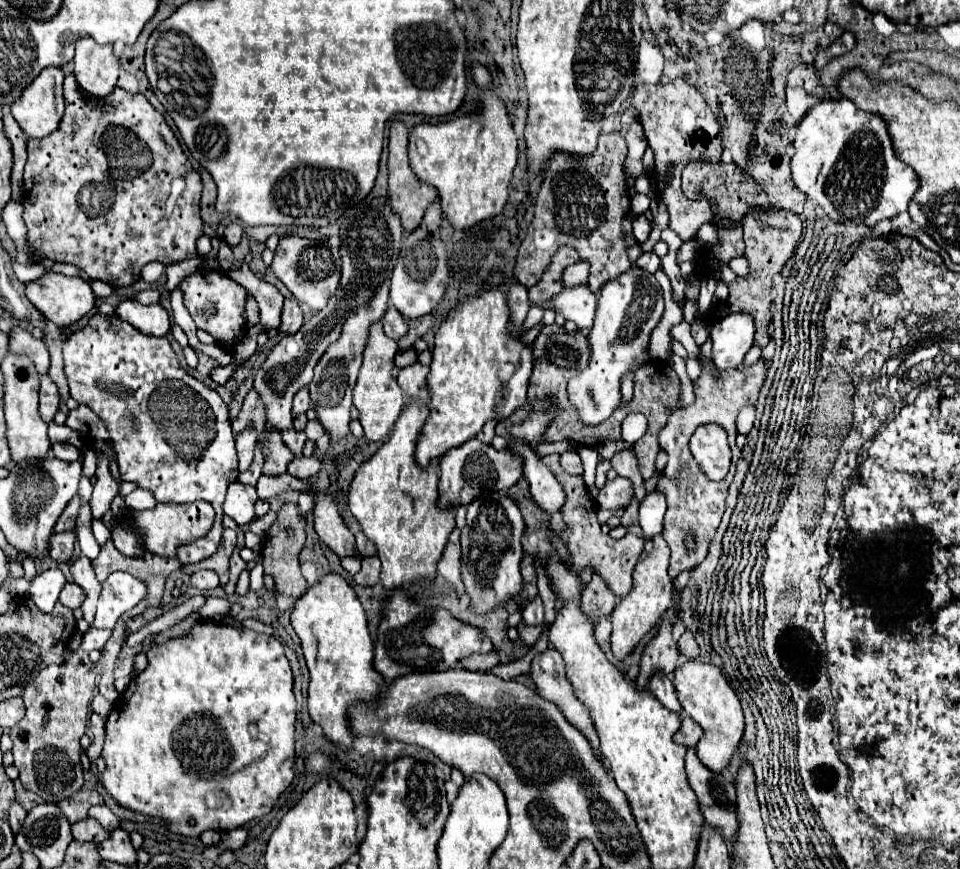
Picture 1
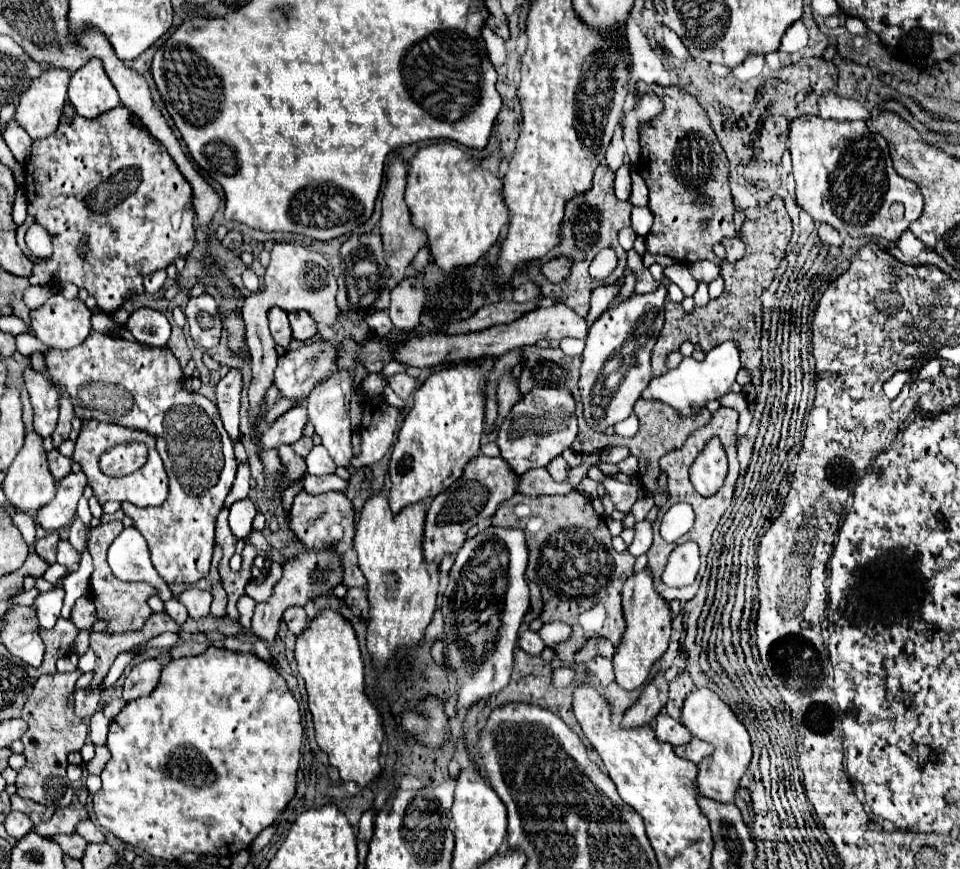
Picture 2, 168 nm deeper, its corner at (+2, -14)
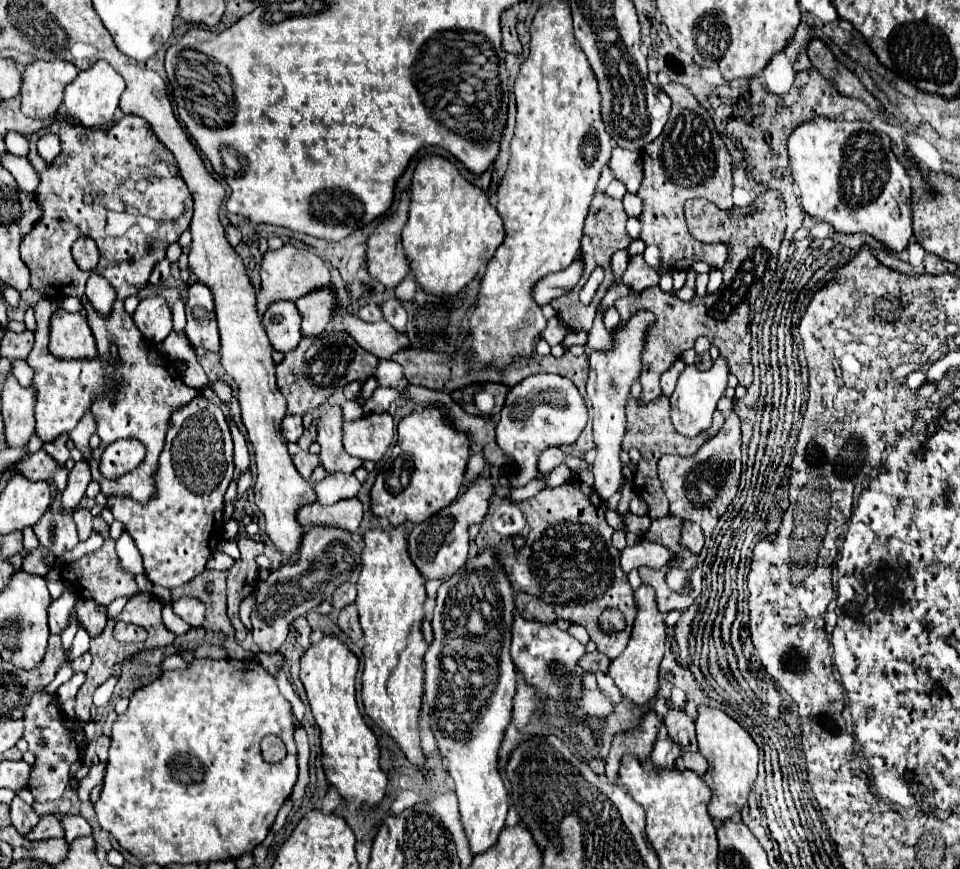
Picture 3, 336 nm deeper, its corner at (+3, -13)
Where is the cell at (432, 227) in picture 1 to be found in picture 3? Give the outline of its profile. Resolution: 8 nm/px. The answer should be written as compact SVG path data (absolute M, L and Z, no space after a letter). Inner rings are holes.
M411 274L395 288L395 296L399 298L399 300L411 300L413 296L415 296L415 290L417 290L417 286L415 286L415 280L411 278Z

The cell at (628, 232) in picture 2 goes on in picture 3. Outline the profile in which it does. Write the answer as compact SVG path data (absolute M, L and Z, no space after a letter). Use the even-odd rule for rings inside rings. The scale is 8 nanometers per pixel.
M619 250L619 252L613 254L613 258L611 258L611 268L613 268L613 274L615 274L615 282L613 284L621 284L621 278L623 278L623 272L627 268L627 262L629 262L627 250Z

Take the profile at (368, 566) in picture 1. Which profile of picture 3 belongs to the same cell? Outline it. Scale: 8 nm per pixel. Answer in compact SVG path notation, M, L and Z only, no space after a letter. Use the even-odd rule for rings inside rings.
M355 604L347 606L341 610L339 614L339 628L341 632L345 632L353 642L359 642L363 638L363 632L361 632L361 626L359 626L359 618L357 618L357 610L355 610Z

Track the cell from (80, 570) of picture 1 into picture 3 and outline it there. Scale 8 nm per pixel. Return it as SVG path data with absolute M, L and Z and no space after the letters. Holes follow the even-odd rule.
M57 506L47 510L47 514L33 526L33 530L39 538L39 544L49 548L57 558L61 558L65 550L75 548L79 542L73 514L63 512Z

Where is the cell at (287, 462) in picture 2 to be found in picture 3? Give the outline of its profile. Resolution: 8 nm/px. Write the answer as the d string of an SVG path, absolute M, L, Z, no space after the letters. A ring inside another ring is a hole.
M293 442L289 444L289 454L291 454L293 464L297 466L299 474L301 474L305 480L309 480L309 478L311 478L311 472L319 466L319 456L301 450L301 448L299 448L297 444L293 444Z

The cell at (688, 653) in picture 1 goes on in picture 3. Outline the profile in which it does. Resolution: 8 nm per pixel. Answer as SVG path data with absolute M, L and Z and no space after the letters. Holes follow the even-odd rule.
M669 708L665 716L665 728L667 736L675 740L683 752L697 752L697 740L695 740L695 724L687 718L683 710Z

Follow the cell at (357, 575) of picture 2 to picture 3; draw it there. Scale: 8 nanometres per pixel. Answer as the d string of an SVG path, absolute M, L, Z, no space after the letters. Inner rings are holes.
M345 582L343 586L339 586L339 588L333 592L333 598L331 598L333 608L335 608L335 610L343 610L345 606L353 604L353 602L355 602L355 594L357 594L355 584Z

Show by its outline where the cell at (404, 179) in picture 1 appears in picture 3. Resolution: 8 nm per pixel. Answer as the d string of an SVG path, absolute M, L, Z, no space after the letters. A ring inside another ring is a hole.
M403 192L397 210L387 216L367 240L367 270L385 288L395 288L407 274L407 258L401 246L401 230L409 216L409 196Z

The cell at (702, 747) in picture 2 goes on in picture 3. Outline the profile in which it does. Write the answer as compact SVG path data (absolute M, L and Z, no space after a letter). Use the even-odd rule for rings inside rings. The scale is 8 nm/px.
M685 752L685 754L681 754L681 756L677 758L675 768L677 768L679 772L691 770L691 772L695 772L695 774L699 774L699 776L703 778L705 772L707 772L707 760L705 760L699 752Z

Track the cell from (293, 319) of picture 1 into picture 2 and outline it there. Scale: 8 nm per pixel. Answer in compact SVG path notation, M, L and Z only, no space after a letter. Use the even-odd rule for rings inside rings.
M306 311L288 313L288 319L290 319L290 327L292 327L292 337L294 339L306 341L306 339L316 335L316 323Z

